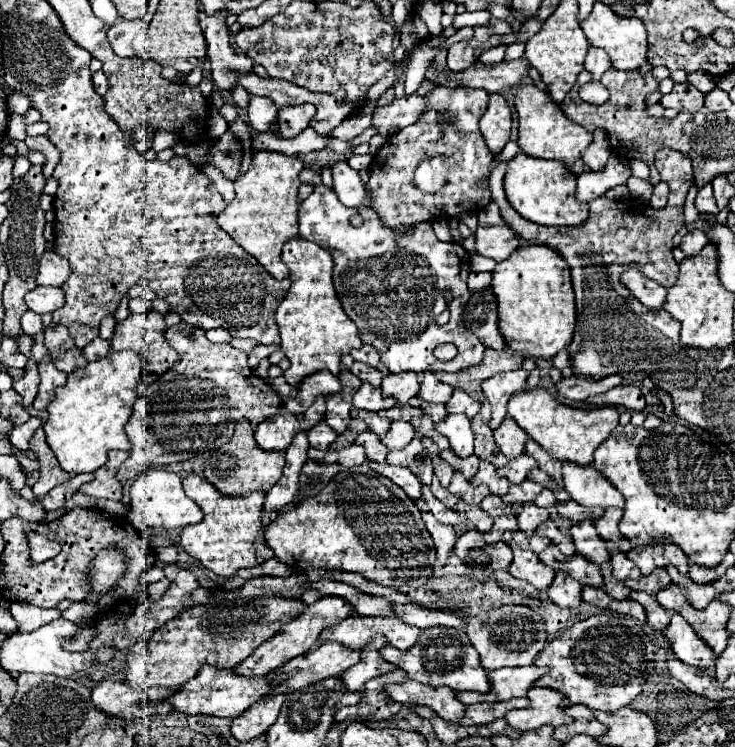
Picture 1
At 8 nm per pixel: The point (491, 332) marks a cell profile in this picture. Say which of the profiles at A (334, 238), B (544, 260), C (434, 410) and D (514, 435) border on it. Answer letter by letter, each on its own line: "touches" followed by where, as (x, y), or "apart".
A: touches (465, 328)
B: touches (497, 317)
C: apart
D: apart

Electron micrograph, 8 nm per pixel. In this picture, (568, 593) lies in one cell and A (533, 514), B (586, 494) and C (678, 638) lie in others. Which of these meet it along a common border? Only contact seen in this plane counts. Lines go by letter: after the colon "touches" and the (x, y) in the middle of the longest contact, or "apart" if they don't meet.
A: apart
B: apart
C: apart

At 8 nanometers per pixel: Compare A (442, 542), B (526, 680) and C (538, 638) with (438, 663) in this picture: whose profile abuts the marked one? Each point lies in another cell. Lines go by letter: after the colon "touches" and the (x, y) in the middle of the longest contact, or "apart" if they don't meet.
A: apart
B: touches (489, 683)
C: touches (476, 650)

